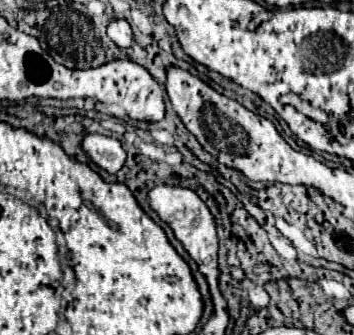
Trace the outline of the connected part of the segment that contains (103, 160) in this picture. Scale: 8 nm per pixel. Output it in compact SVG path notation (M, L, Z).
M99 133L83 135L81 149L95 165L99 165L101 169L105 169L111 175L117 173L125 165L125 159L127 159L127 153L117 139L105 137Z

